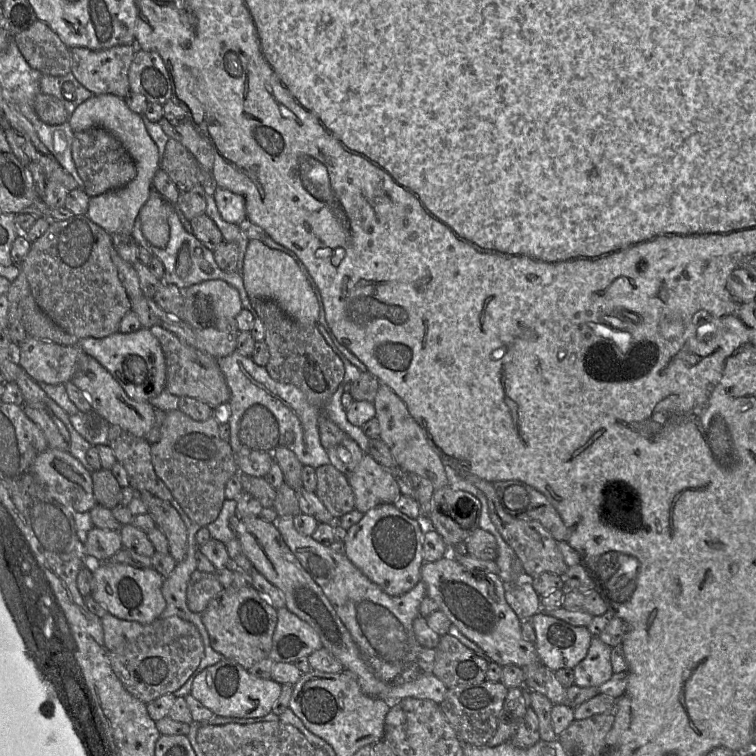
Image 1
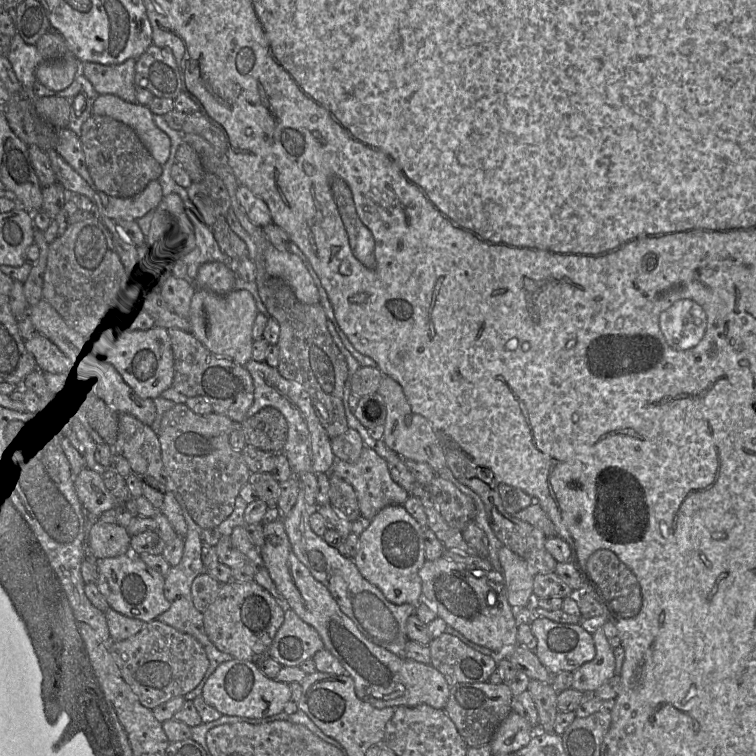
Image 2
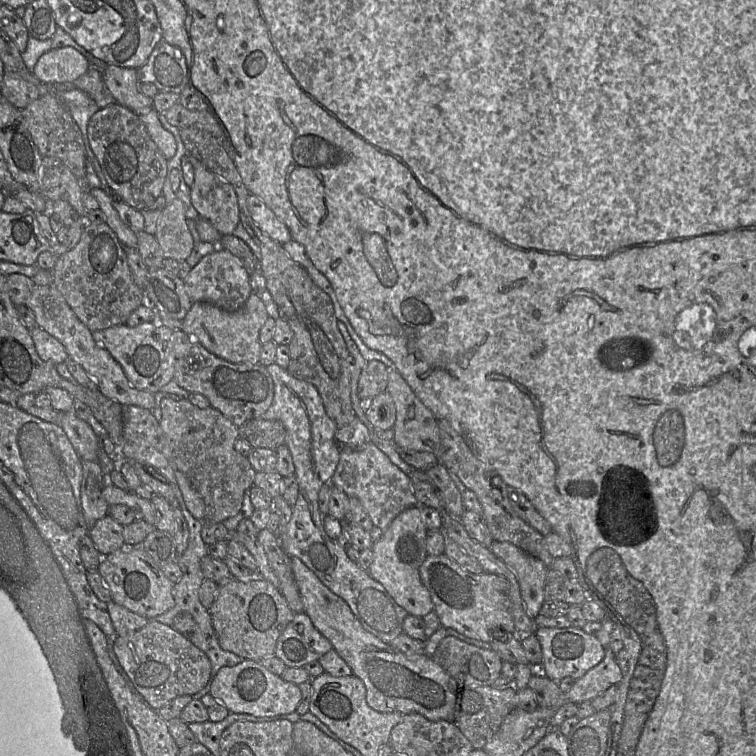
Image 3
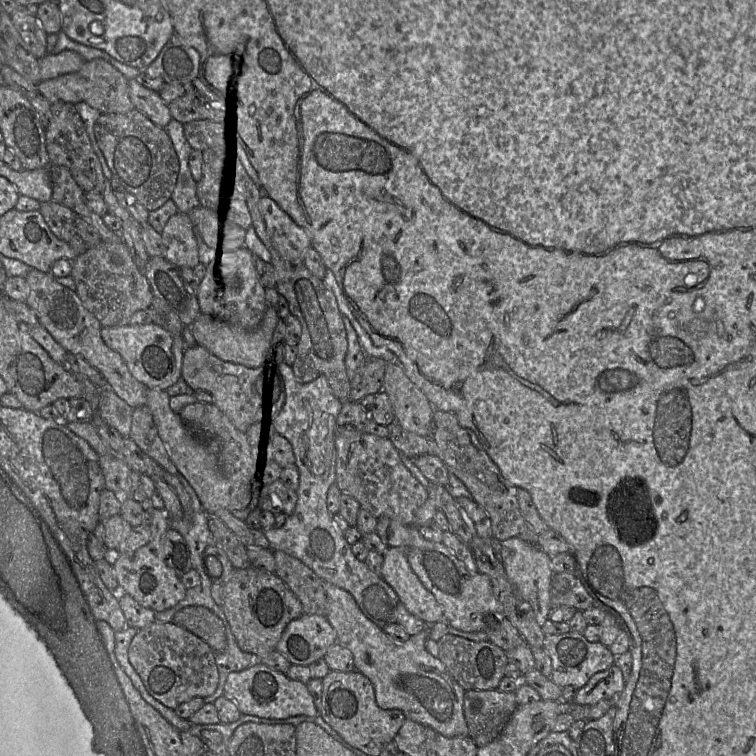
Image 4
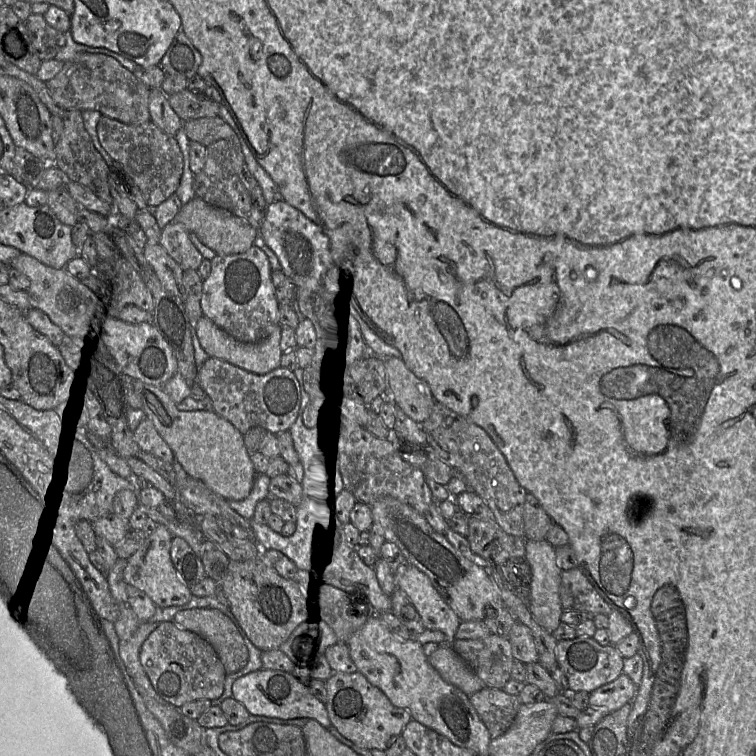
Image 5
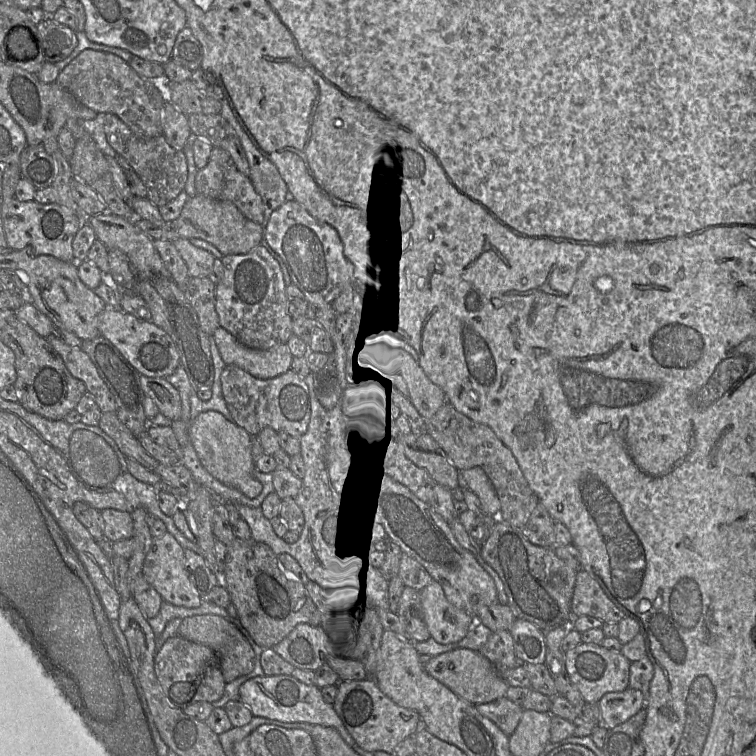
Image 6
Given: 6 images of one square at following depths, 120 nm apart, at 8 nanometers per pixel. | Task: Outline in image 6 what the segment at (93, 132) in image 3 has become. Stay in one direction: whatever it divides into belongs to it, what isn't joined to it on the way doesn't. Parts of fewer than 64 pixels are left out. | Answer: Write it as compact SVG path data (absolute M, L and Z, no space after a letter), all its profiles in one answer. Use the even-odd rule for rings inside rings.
M112 115L104 125L108 144L122 157L139 176L147 190L147 199L161 207L175 199L184 187L188 176L188 166L185 154L175 149L163 135L142 137L134 133L122 120Z

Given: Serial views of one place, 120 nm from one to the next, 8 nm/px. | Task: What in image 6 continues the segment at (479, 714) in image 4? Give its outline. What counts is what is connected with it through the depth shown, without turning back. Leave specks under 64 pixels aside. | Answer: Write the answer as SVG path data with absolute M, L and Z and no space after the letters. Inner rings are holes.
M501 697L493 702L475 705L477 711L495 724L505 735L510 736L516 729L523 713L523 707Z

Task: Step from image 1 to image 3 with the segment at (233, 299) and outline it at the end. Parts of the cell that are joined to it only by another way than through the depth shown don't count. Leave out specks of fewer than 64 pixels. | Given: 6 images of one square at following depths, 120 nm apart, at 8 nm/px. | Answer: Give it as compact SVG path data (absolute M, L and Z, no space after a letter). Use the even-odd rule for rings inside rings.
M252 293L244 306L229 312L208 302L194 302L182 321L182 330L201 344L210 353L235 363L260 364L262 343L259 332L269 318L262 299Z

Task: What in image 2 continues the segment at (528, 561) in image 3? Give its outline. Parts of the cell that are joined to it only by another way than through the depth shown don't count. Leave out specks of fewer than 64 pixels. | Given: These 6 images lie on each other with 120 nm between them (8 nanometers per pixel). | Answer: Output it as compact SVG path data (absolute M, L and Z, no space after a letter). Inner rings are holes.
M502 546L498 552L502 573L505 579L508 601L512 608L523 609L534 599L533 572L524 559Z

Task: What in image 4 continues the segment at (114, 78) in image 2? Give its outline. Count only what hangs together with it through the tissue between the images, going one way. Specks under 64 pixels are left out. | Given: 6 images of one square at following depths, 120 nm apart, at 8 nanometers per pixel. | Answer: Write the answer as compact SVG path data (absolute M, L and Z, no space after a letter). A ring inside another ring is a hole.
M130 79L128 88L134 107L144 113L157 126L165 128L172 120L172 116L159 93L144 87L137 79Z

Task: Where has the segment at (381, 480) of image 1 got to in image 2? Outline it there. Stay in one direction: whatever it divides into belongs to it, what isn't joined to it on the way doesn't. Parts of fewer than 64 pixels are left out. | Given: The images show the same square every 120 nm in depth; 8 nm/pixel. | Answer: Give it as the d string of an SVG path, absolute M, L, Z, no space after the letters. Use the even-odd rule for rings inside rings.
M365 445L356 461L349 463L337 459L329 473L339 476L352 485L358 499L361 515L369 520L373 519L386 506L403 505L410 496L407 490L392 479L387 461Z

